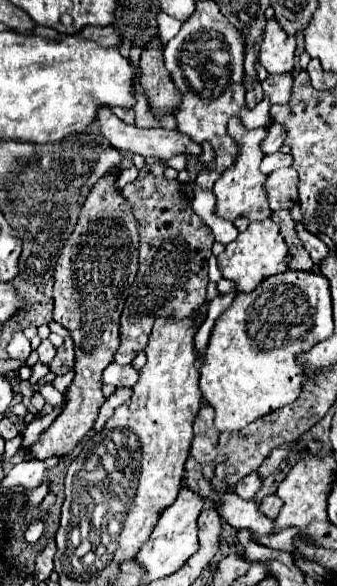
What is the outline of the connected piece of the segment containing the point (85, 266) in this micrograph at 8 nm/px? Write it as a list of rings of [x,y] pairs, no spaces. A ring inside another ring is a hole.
[[[119,166],[111,168],[105,178],[89,190],[77,226],[55,264],[53,320],[65,326],[75,342],[75,378],[67,388],[65,410],[39,434],[39,440],[25,450],[25,458],[47,460],[51,456],[69,456],[91,430],[105,402],[101,374],[113,362],[119,348],[119,316],[125,306],[127,290],[139,272],[139,222],[115,184],[119,172]]]

